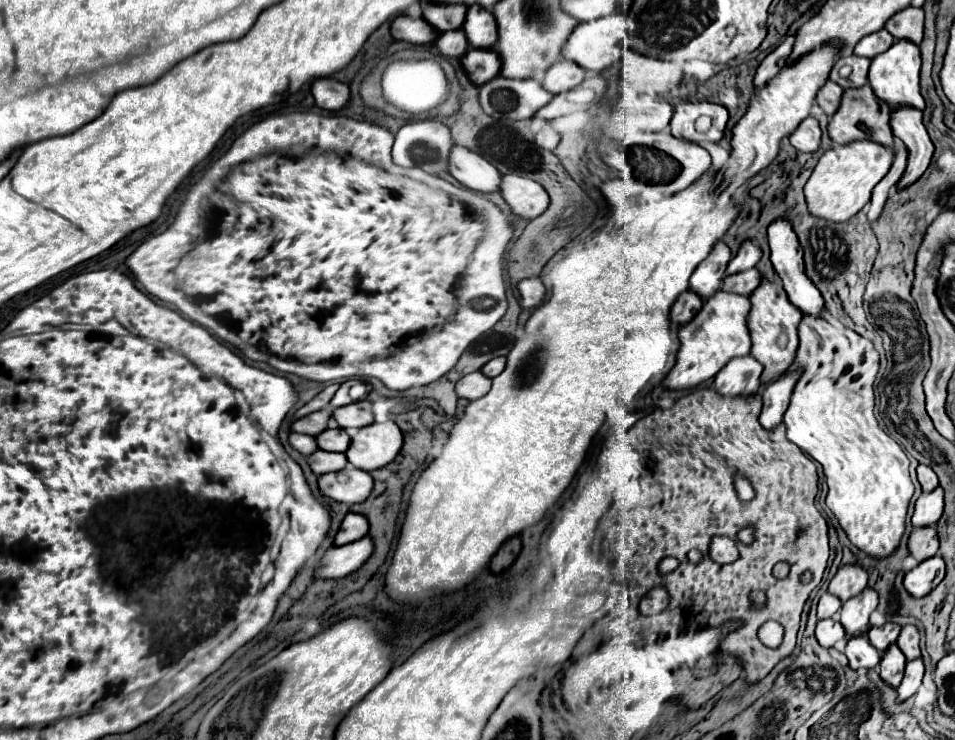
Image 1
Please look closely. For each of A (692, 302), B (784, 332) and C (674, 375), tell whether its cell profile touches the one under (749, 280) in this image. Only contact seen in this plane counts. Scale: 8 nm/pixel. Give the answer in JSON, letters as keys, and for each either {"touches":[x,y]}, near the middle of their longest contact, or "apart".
{"A":"apart","B":{"touches":[756,286]},"C":{"touches":[733,292]}}

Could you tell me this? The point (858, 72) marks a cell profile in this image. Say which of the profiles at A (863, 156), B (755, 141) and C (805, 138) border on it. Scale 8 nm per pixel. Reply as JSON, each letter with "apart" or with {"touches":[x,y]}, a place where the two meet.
{"A":"apart","B":{"touches":[831,68]},"C":"apart"}

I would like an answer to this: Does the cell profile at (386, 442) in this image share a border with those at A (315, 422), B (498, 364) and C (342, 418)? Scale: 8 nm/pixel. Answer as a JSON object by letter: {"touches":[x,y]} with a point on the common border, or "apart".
{"A":"apart","B":"apart","C":{"touches":[362,426]}}

